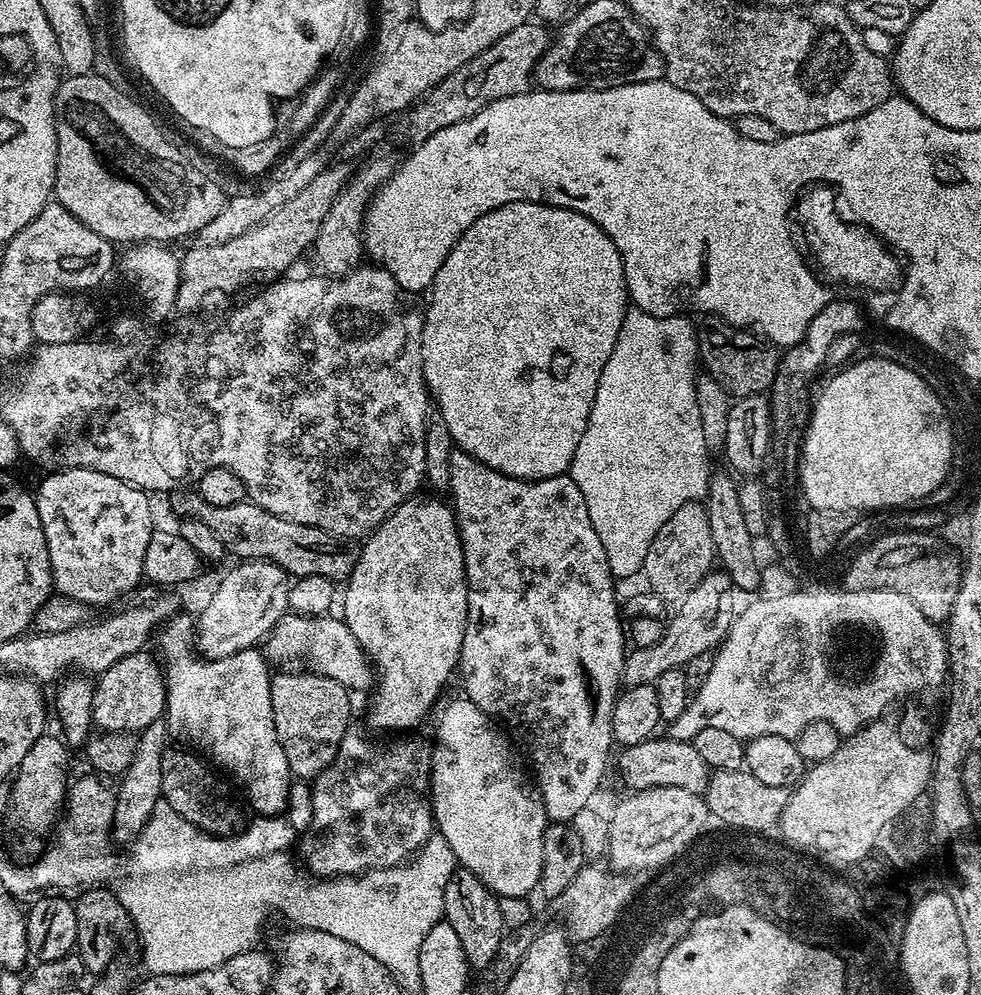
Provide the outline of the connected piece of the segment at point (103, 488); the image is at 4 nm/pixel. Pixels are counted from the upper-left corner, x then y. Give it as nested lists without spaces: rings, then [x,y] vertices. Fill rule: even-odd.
[[[62,468],[45,476],[48,477],[34,488],[34,499],[46,538],[55,591],[85,606],[112,604],[127,592],[135,593],[144,580],[146,546],[150,546],[154,531],[149,493],[89,468]]]

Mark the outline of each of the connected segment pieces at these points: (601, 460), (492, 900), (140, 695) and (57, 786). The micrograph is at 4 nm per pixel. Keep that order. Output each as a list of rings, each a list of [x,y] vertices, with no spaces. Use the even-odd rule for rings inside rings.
[[[632,306],[622,318],[622,330],[618,330],[618,342],[614,342],[614,350],[610,350],[610,358],[606,358],[606,366],[602,366],[602,378],[598,378],[598,390],[594,394],[594,406],[590,410],[590,418],[586,430],[582,434],[582,442],[578,442],[578,450],[574,450],[574,458],[570,475],[572,481],[582,490],[582,498],[586,498],[586,506],[590,510],[590,522],[598,538],[602,542],[602,550],[606,550],[608,565],[613,577],[632,575],[641,571],[646,558],[646,550],[650,550],[650,542],[666,526],[670,514],[682,506],[700,502],[708,495],[708,478],[710,453],[706,446],[706,438],[702,438],[702,418],[698,414],[696,401],[696,378],[698,375],[698,332],[692,329],[687,315],[655,316],[646,310]]]
[[[457,867],[450,882],[446,884],[443,919],[450,926],[454,926],[458,938],[462,941],[462,950],[466,950],[469,969],[488,968],[506,933],[496,893],[491,892],[473,872]]]
[[[151,651],[135,652],[99,673],[92,690],[92,723],[101,732],[129,732],[139,734],[155,720],[165,715],[168,703],[166,672],[161,661],[151,656]]]
[[[45,734],[38,738],[38,742],[34,742],[34,746],[30,746],[26,758],[22,758],[20,767],[10,780],[12,797],[8,800],[8,824],[18,835],[44,836],[51,828],[53,831],[61,815],[64,795],[68,792],[67,754],[63,739],[55,740],[51,734]]]

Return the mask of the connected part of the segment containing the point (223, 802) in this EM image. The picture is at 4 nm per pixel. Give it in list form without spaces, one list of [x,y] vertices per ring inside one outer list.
[[[167,750],[162,754],[161,797],[163,803],[169,804],[177,814],[186,818],[186,822],[210,833],[211,836],[237,836],[246,827],[246,819],[244,820],[243,816],[245,805],[243,803],[240,805],[236,801],[235,794],[228,789],[227,779],[217,775],[195,751],[187,751]]]

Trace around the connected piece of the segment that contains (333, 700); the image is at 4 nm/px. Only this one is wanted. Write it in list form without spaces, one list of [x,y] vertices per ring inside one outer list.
[[[280,670],[272,676],[270,686],[270,702],[274,710],[274,730],[278,730],[278,742],[282,742],[282,750],[286,754],[288,769],[300,782],[312,782],[331,766],[338,754],[338,746],[342,746],[342,738],[350,731],[348,724],[352,720],[352,700],[349,689],[342,686],[334,678],[326,678],[311,670]]]

